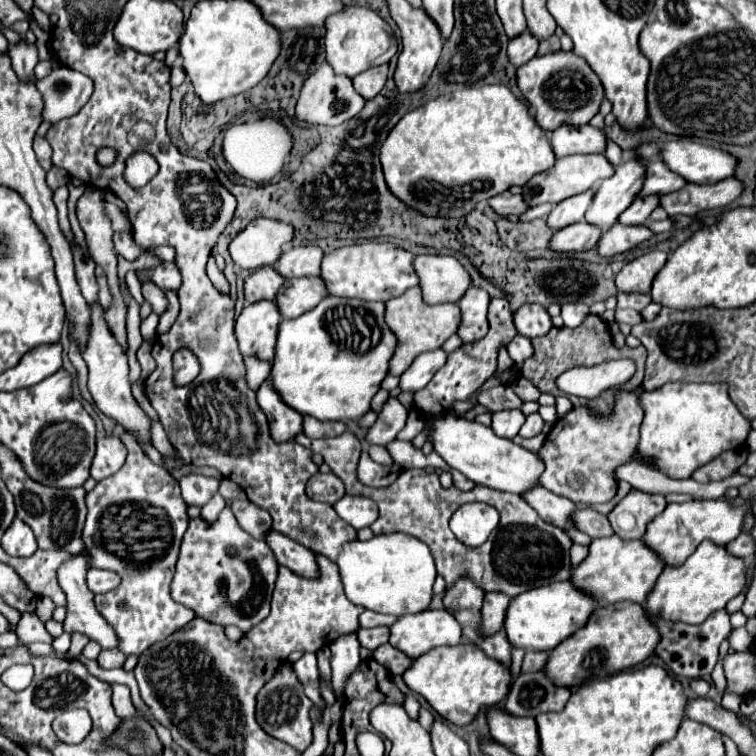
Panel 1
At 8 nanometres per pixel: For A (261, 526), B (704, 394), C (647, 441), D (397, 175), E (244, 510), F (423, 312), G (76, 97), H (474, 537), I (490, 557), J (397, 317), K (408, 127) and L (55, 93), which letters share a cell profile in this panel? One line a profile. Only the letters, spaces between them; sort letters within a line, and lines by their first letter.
A E
B C
D K
F J
G L
H
I

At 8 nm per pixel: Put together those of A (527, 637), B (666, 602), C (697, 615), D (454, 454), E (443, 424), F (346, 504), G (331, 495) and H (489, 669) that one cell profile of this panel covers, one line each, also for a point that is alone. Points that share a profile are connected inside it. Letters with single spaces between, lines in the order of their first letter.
A
B C
D E
F
G
H

